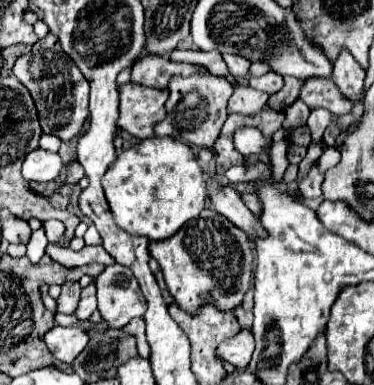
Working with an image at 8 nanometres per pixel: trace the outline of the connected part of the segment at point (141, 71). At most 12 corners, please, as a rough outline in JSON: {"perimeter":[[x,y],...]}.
{"perimeter":[[163,56],[139,58],[131,82],[167,88],[175,74],[193,74],[191,64]]}

